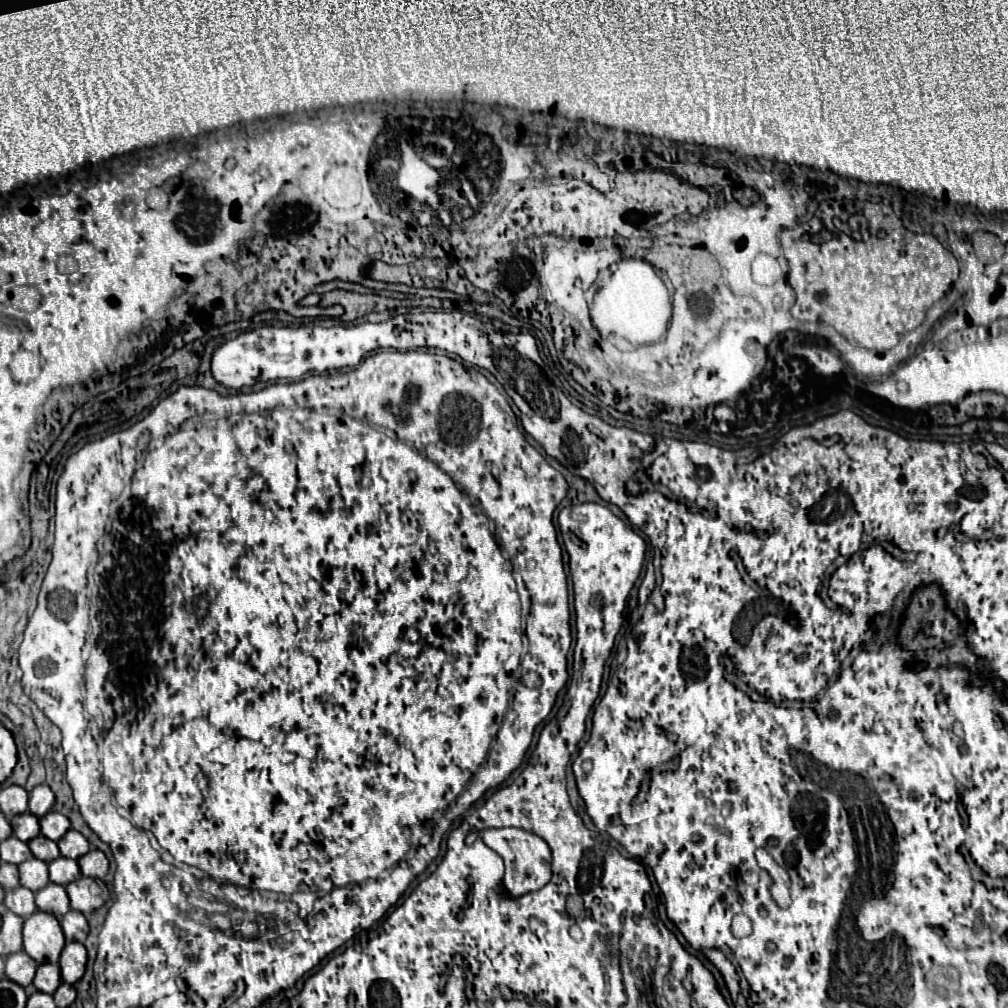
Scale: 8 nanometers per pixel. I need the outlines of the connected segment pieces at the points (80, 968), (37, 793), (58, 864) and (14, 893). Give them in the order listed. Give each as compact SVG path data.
M69 942L59 958L59 968L61 968L61 978L67 984L75 984L83 978L85 974L85 964L87 964L87 950L81 942Z
M47 784L35 786L33 792L29 794L29 812L35 814L37 818L47 814L53 808L53 804L55 804L55 796Z
M59 856L57 860L49 862L49 880L51 882L65 886L65 884L69 884L69 882L73 882L77 878L79 878L77 860L69 860L69 858Z
M23 886L7 890L5 892L5 906L11 912L27 918L27 916L31 916L37 910L37 906L35 906L35 894L29 888L23 888Z

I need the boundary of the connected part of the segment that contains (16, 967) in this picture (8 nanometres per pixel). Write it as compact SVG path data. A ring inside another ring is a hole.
M23 950L11 954L5 960L7 980L13 980L15 984L21 984L23 988L29 988L33 984L35 972L37 972L37 962L31 956L27 956Z

